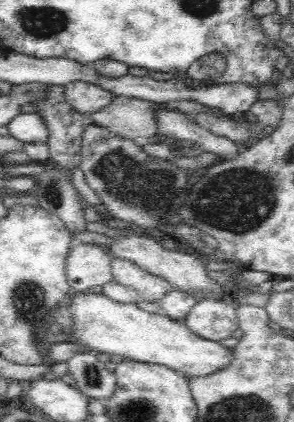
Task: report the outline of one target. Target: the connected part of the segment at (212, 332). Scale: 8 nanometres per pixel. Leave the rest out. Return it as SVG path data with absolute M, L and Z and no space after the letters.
M230 298L198 300L182 323L199 338L219 343L238 329L236 304Z

